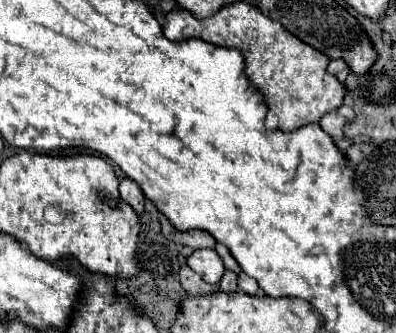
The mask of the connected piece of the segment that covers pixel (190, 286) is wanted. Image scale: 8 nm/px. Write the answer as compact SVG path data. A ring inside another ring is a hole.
M181 265L181 269L179 269L179 279L181 279L181 287L183 287L187 293L205 295L205 293L215 291L215 287L211 287L211 285L209 285L207 281L203 281L195 271L191 271L189 265Z

